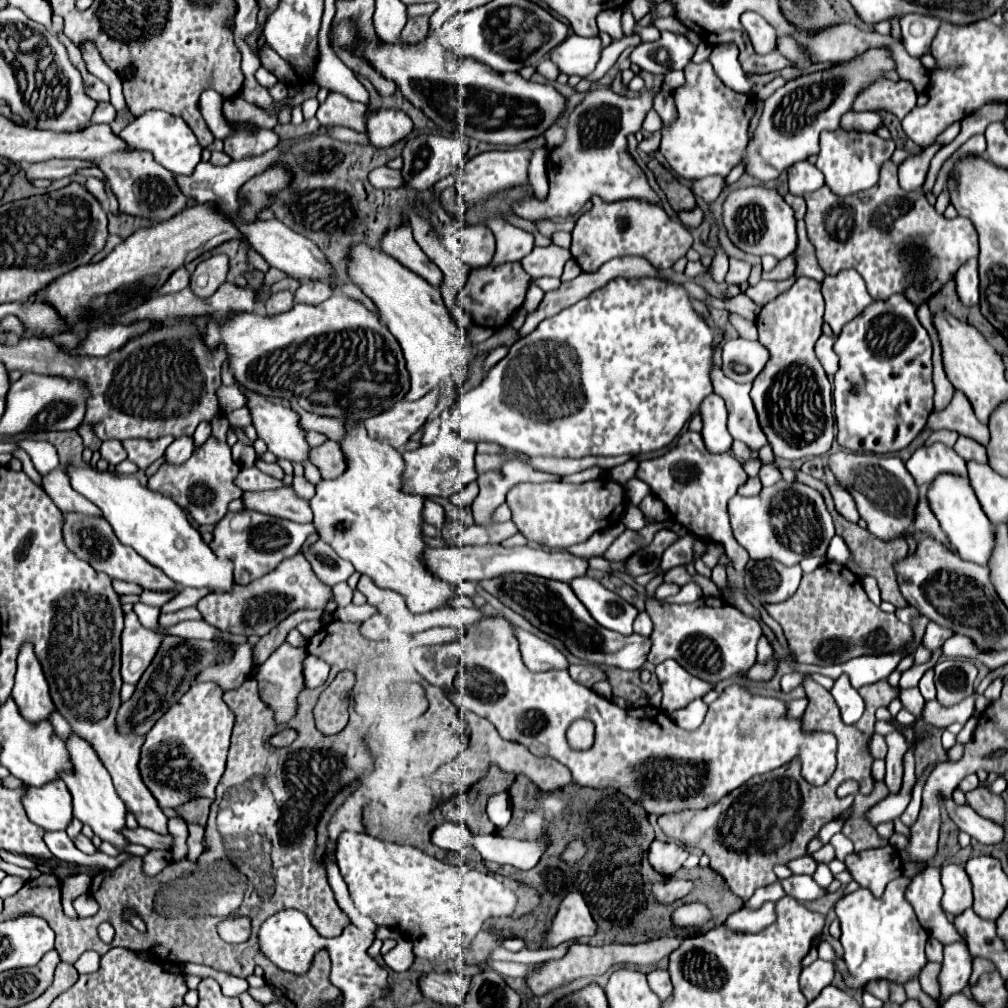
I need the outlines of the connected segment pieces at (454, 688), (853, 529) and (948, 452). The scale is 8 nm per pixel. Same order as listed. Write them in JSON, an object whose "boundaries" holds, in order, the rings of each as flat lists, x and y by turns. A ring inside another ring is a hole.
{"boundaries":[[[502,616,486,618,464,630,466,634,460,642,414,648,412,664,418,674,430,684,442,688,460,710,470,710,490,720,504,740,518,742,536,756,550,756,568,766,576,784,592,788,616,788,618,792,624,792,624,796,628,796,630,800,640,800,640,806,648,814,662,816,670,812,708,808,716,800,724,798,728,792,740,788,740,784,748,782,752,776,776,770,788,764,792,758,800,758,802,776,814,786,824,784,836,768,834,734,804,734,800,720,786,718,786,704,782,700,750,694,748,688,742,684,732,684,722,690,722,694,710,704,708,714,698,730,684,730,676,722,672,722,672,718,666,716,660,708,654,708,650,704,620,710,614,702,574,682,568,670,528,670,520,658,518,640,512,634,512,626],[580,718,590,720,596,726,596,738,590,750,572,750,566,738,570,724]],[[796,470,796,480,802,482,802,484,808,484,810,488,818,490,824,500,826,500,826,506,828,506,828,512,832,514,834,518,834,524,836,524,836,534,844,538,848,550,850,550,850,560,848,560,848,568,854,570,858,576,874,576,878,580,878,586,880,586,880,592,882,592,882,600,888,600,892,602,894,606,906,606,906,600,902,598,900,590,898,590,898,582,896,582,896,574,894,574,894,562,900,560,906,552,908,552,908,542,906,542,906,536,902,538,892,538,890,542,888,540,880,540,878,536,872,536,867,529,860,528,857,523,848,522,846,518,842,518,838,514,838,510,834,508,834,502,832,502,832,494,828,490,828,486,822,482,822,480,816,480,808,474,804,474,802,470]],[[932,444,918,448,905,463,908,472,914,476,918,486,928,486,938,474,950,472,956,476,968,476,966,462,944,444]]]}

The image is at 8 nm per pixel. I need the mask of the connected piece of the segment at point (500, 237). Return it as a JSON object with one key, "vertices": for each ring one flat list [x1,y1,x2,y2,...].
{"vertices":[[488,220,486,226,496,234,496,256,492,260,492,266,522,260,526,254,532,252,534,248,532,232,516,228,504,220]]}

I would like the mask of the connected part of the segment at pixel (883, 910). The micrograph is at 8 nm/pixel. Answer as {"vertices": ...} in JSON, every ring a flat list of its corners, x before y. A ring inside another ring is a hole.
{"vertices":[[900,876,886,886,880,898,876,898,870,890,860,888,836,902,836,916,842,924,840,942,844,946,844,960,848,968,844,982,848,988,862,990,870,980,878,978,906,984,908,980,918,980,922,968,928,964,924,952,928,932,920,928,912,906,904,898,904,890,908,884,910,880]]}

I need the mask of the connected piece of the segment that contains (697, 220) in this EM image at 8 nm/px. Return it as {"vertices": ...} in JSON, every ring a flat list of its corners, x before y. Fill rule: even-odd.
{"vertices":[[698,206,692,212,680,212,678,216,686,228,696,228,702,224,702,210]]}

